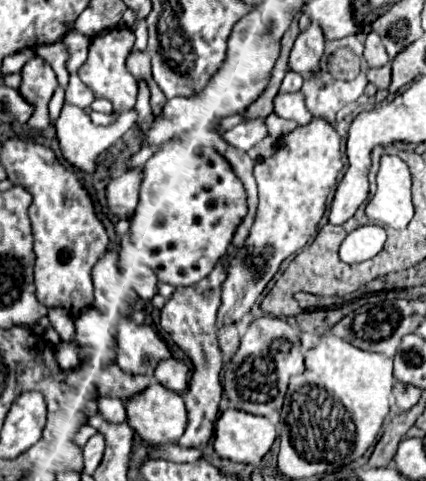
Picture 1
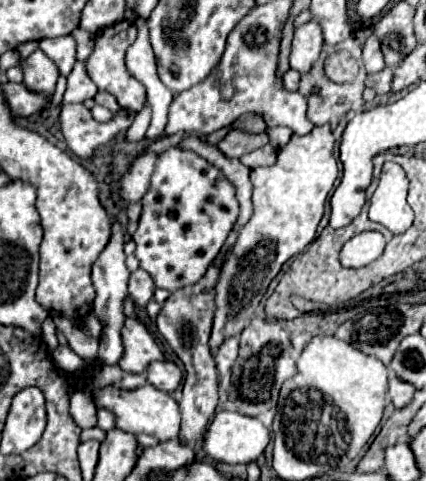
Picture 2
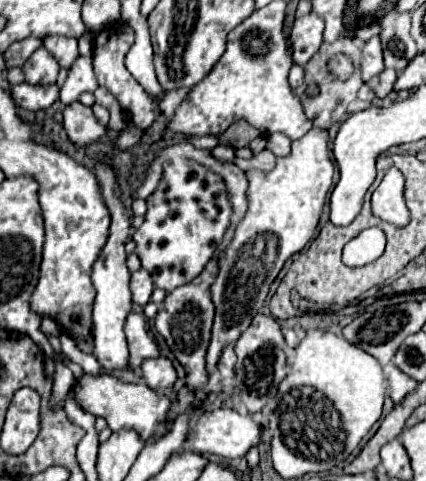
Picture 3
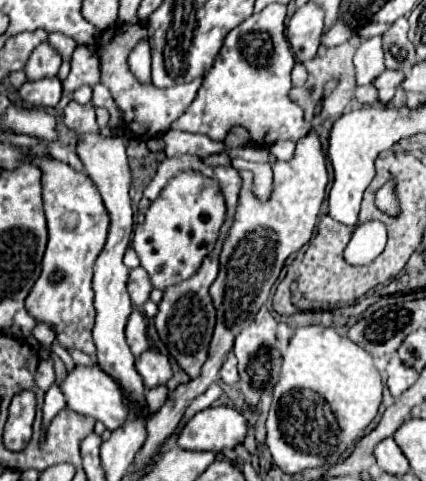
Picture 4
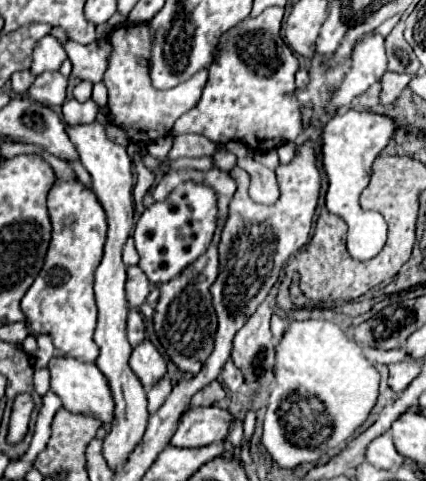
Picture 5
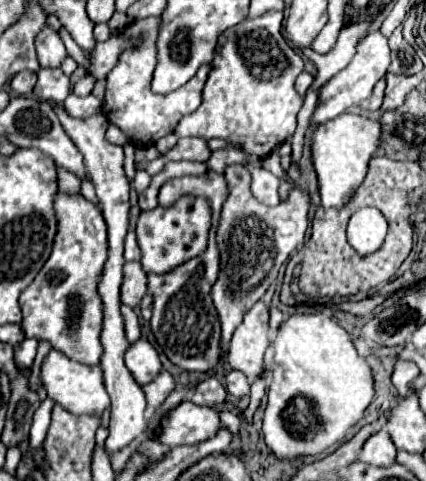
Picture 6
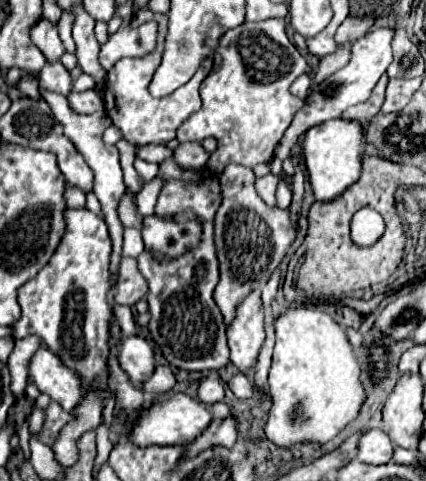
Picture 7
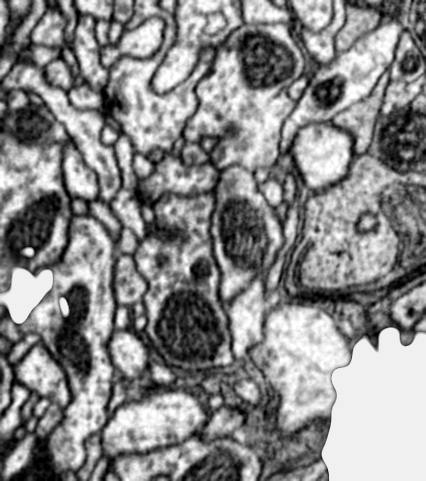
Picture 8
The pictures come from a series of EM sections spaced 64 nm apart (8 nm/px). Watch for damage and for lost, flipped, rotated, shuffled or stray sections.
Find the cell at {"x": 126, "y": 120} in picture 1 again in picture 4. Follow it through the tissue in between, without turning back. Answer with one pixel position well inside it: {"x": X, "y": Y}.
{"x": 81, "y": 118}

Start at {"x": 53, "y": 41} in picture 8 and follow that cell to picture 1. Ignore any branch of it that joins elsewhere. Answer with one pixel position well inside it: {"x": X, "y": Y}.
{"x": 40, "y": 80}

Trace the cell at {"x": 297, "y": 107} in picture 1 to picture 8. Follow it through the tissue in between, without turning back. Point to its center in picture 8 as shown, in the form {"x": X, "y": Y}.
{"x": 247, "y": 90}

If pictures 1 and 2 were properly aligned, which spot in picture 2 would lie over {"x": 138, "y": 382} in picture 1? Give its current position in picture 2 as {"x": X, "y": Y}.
{"x": 136, "y": 386}

